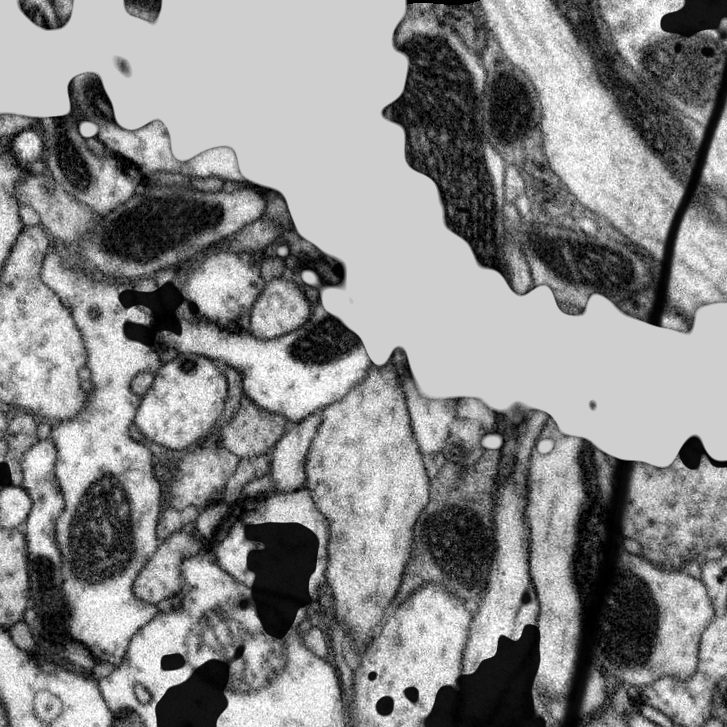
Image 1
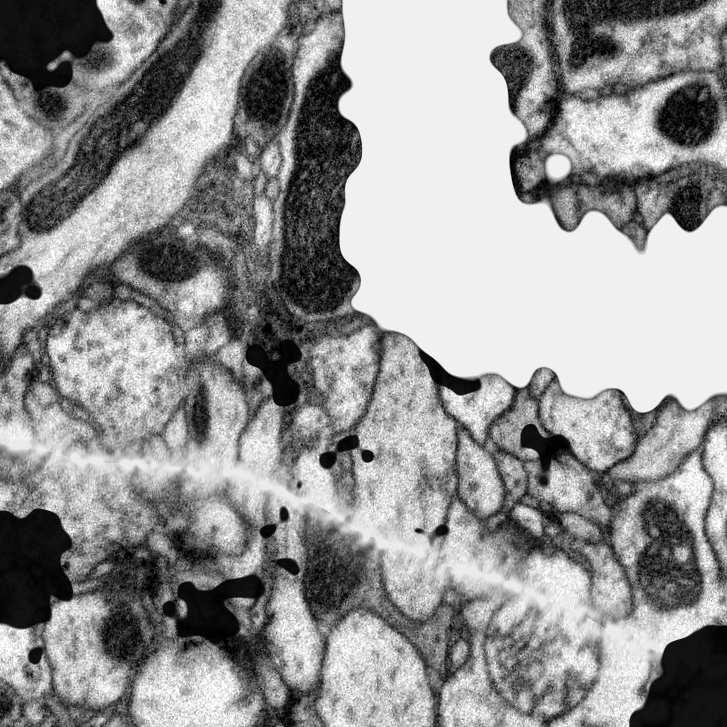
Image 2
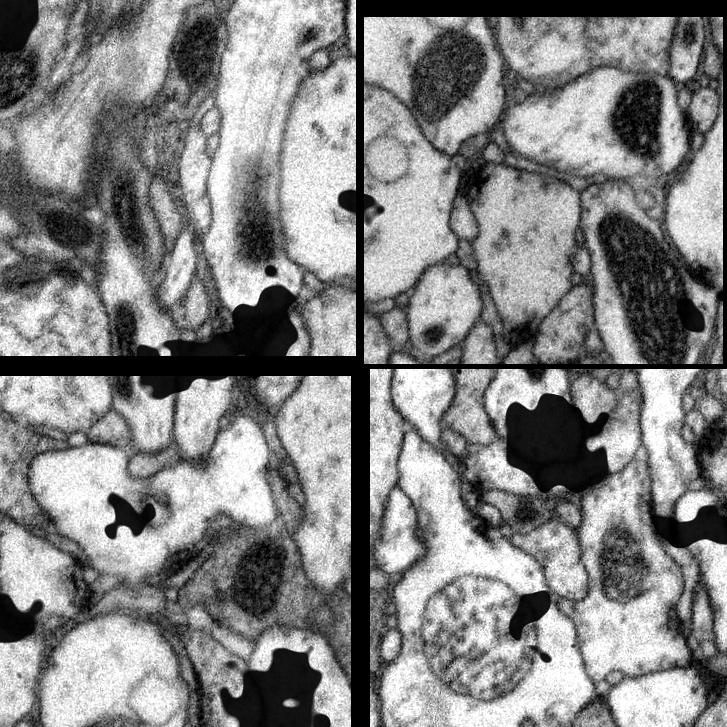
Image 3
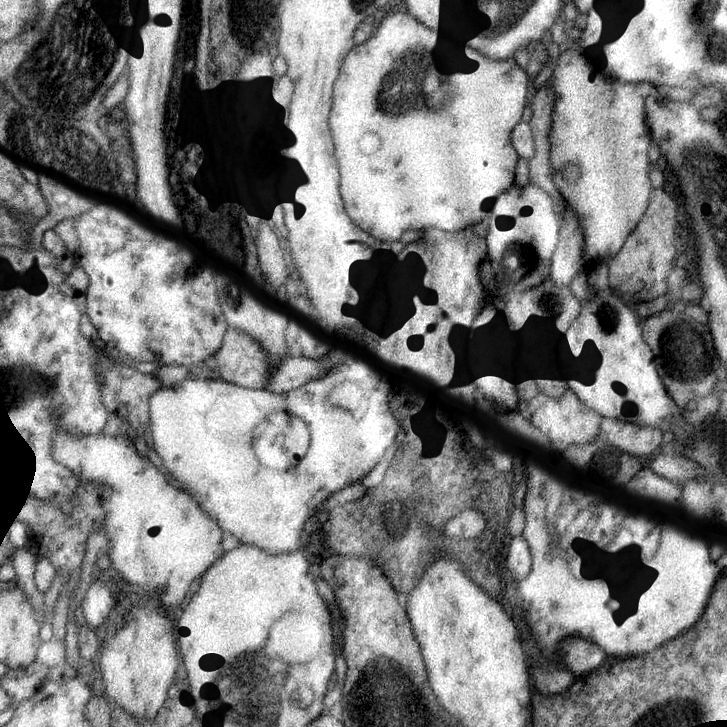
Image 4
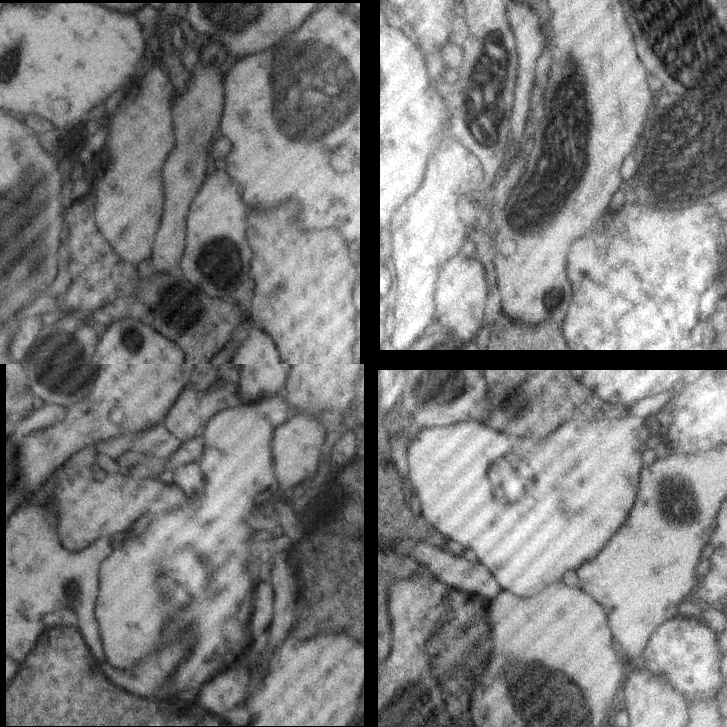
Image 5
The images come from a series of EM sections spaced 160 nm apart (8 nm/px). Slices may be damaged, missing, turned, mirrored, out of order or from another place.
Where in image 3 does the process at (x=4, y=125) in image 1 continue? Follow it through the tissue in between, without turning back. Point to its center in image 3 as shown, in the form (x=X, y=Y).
(x=702, y=114)

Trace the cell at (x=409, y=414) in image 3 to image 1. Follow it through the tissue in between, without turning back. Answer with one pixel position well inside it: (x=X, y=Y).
(x=299, y=374)

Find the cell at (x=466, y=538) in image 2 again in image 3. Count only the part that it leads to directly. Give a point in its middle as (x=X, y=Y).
(x=397, y=549)

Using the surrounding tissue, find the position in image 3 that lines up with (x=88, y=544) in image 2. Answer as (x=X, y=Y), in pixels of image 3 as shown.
(x=7, y=544)

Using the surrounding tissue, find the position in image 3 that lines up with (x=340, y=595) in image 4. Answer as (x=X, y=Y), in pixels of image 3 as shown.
(x=196, y=663)

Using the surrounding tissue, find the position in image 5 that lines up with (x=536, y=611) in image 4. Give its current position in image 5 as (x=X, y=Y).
(x=254, y=653)

